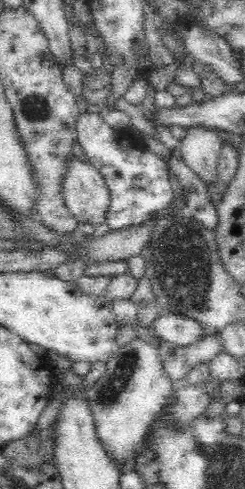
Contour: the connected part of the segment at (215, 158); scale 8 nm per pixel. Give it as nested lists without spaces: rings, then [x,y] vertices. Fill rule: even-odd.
[[[205,125],[186,127],[184,130],[185,136],[179,142],[181,159],[200,179],[207,184],[212,183],[223,146],[218,133]]]

